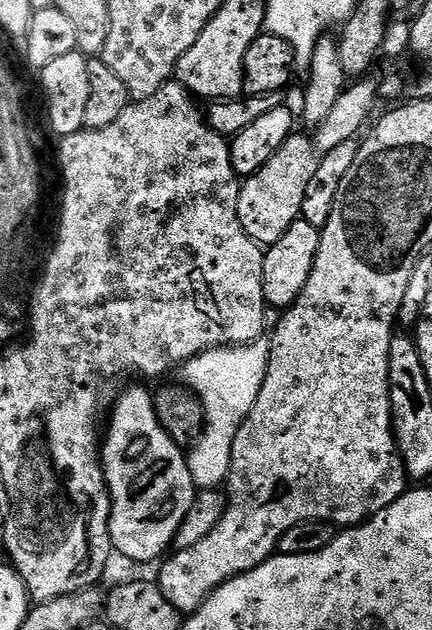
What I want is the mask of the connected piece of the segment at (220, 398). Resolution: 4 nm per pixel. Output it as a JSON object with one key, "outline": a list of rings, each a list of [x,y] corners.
{"outline":[[[261,338],[250,344],[212,348],[182,365],[183,383],[198,395],[204,407],[203,432],[187,453],[190,474],[197,489],[216,490],[227,481],[234,438],[250,410],[254,410],[254,402],[258,402],[258,392],[266,378],[268,346],[269,341]]]}

